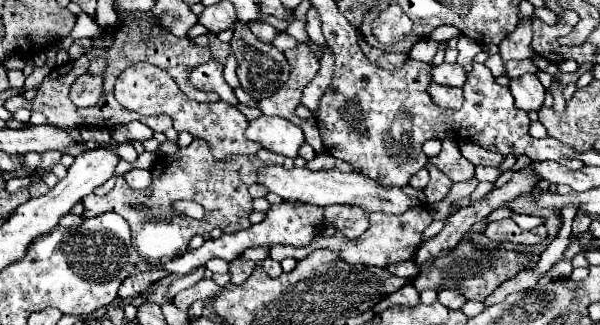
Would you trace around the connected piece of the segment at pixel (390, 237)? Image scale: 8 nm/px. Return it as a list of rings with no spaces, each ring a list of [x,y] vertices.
[[[418,205],[416,209],[408,209],[408,213],[402,213],[402,215],[392,215],[392,213],[366,213],[366,217],[370,219],[370,227],[368,231],[364,233],[364,237],[360,241],[350,241],[348,237],[344,237],[344,233],[340,233],[336,229],[336,233],[332,237],[324,237],[324,235],[318,235],[310,247],[304,247],[304,249],[296,249],[296,247],[290,247],[290,245],[276,245],[272,247],[272,257],[276,261],[284,261],[286,257],[294,257],[296,261],[304,259],[310,251],[316,251],[316,249],[332,249],[336,251],[346,263],[362,263],[362,265],[376,265],[376,267],[388,267],[390,263],[400,263],[400,261],[408,261],[414,257],[414,253],[422,247],[424,239],[424,231],[426,227],[432,223],[432,215],[428,211],[426,205]]]

